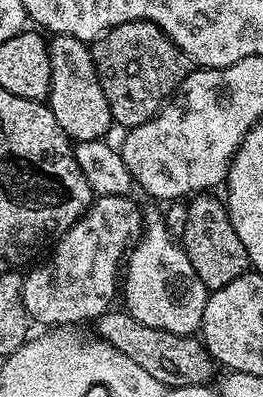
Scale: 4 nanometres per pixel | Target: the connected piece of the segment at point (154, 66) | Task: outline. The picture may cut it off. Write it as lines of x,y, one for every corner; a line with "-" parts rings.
149,20
123,22
92,41
91,49
113,124
122,124
125,130
157,115
195,68
188,54
160,26

